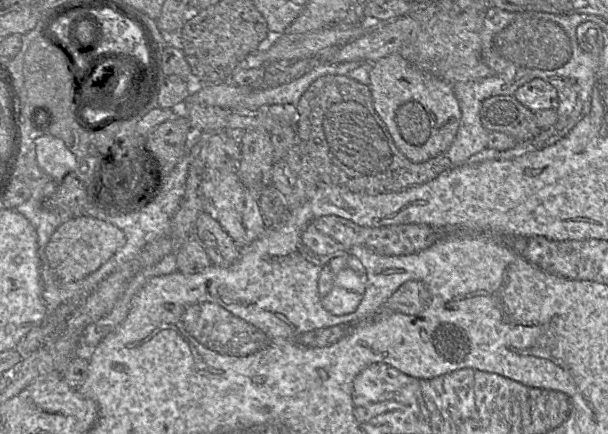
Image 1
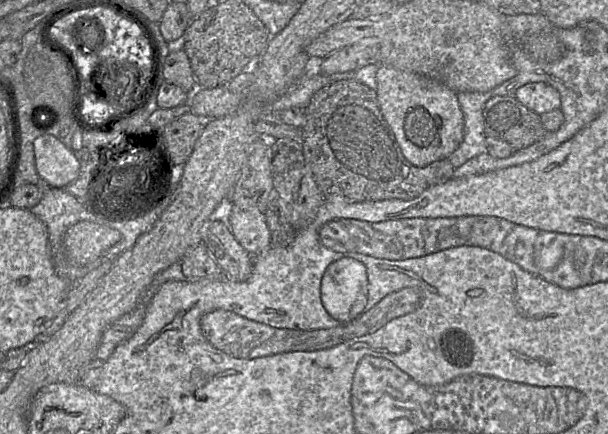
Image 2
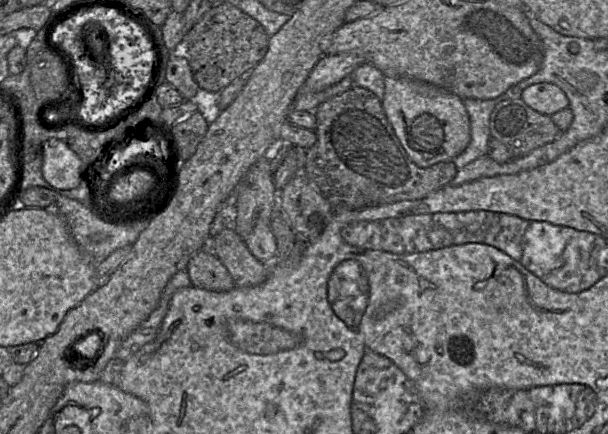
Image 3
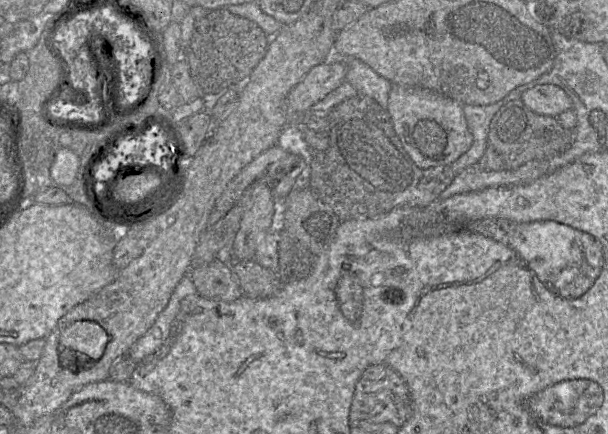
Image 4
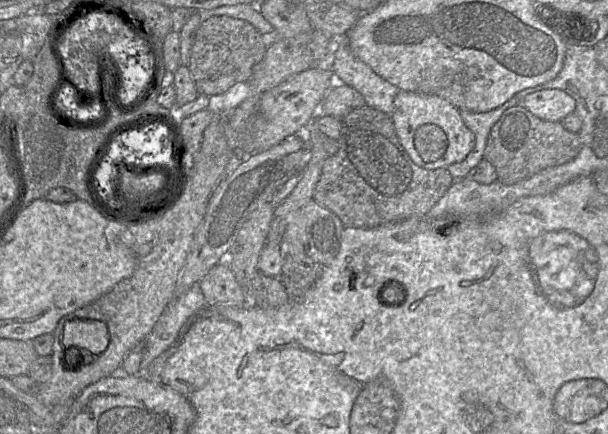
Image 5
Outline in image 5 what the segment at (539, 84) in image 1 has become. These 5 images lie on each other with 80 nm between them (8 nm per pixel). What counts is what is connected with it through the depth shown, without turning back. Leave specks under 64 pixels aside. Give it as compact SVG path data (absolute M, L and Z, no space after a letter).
M542 89L528 94L523 106L542 120L561 122L575 111L576 102L563 90Z

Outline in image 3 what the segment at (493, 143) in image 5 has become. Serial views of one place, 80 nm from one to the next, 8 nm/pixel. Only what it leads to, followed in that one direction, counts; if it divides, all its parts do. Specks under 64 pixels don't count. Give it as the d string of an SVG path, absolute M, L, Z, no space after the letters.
M521 98L499 102L491 113L489 127L491 137L501 141L508 148L511 159L527 155L556 140L562 133L551 116L533 110Z

